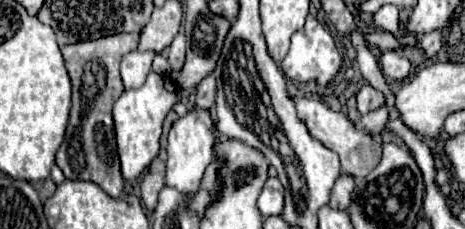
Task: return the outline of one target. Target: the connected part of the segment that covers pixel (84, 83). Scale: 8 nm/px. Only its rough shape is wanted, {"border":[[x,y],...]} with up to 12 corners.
{"border":[[139,34],[61,46],[73,106],[57,166],[123,194],[111,106]]}

